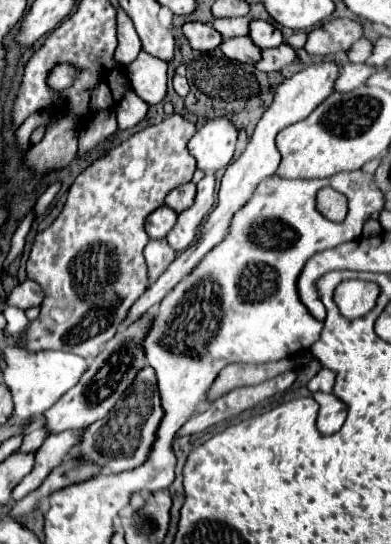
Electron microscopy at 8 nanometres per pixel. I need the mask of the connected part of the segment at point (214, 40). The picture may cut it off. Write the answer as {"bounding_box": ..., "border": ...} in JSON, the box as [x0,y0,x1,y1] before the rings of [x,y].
{"bounding_box":[183,22,221,52],"border":[[[187,22],[187,24],[183,24],[183,34],[189,40],[191,48],[201,50],[201,52],[215,50],[221,44],[221,34],[215,32],[213,26],[203,24],[203,22]]]}

